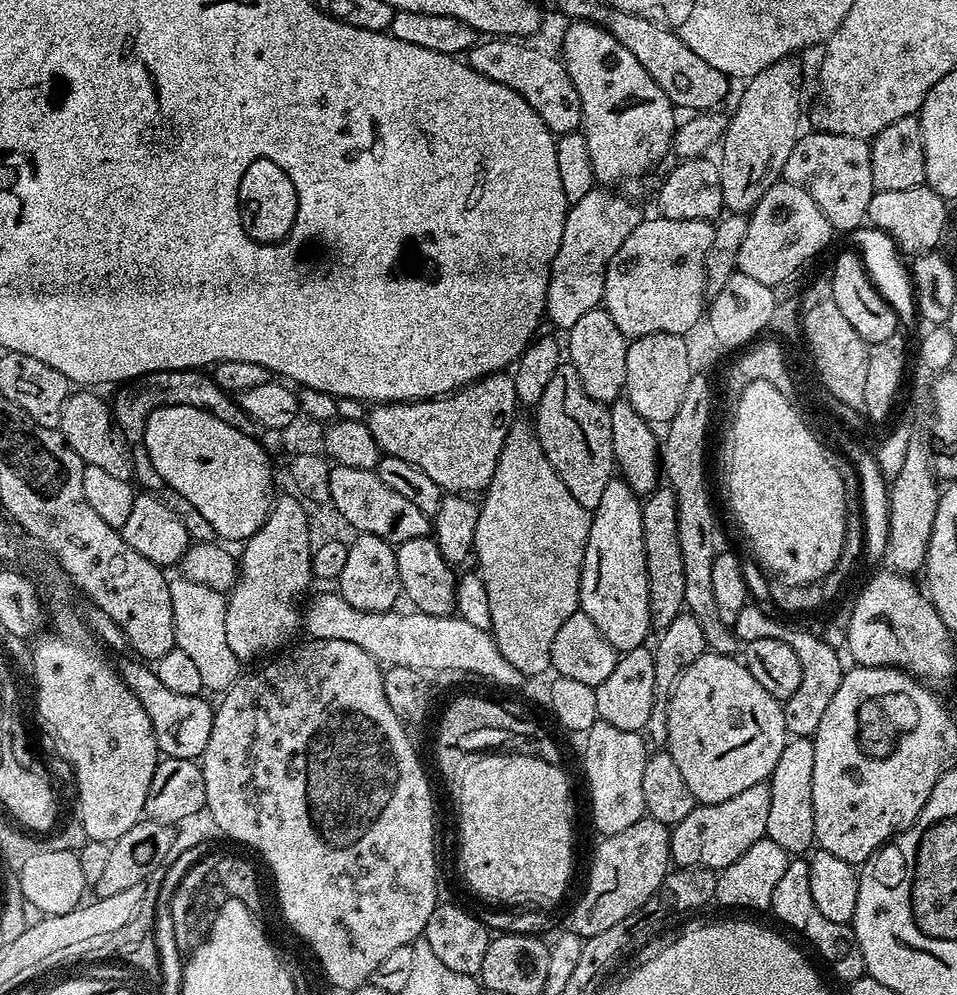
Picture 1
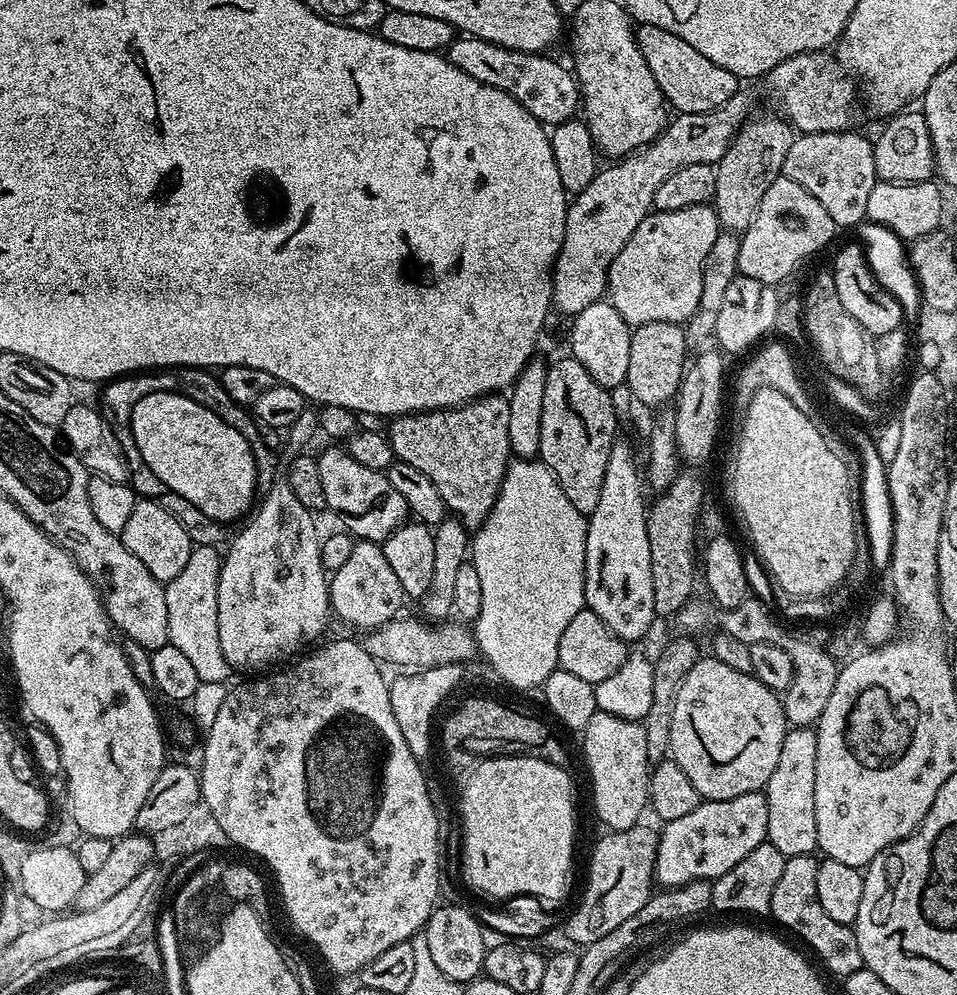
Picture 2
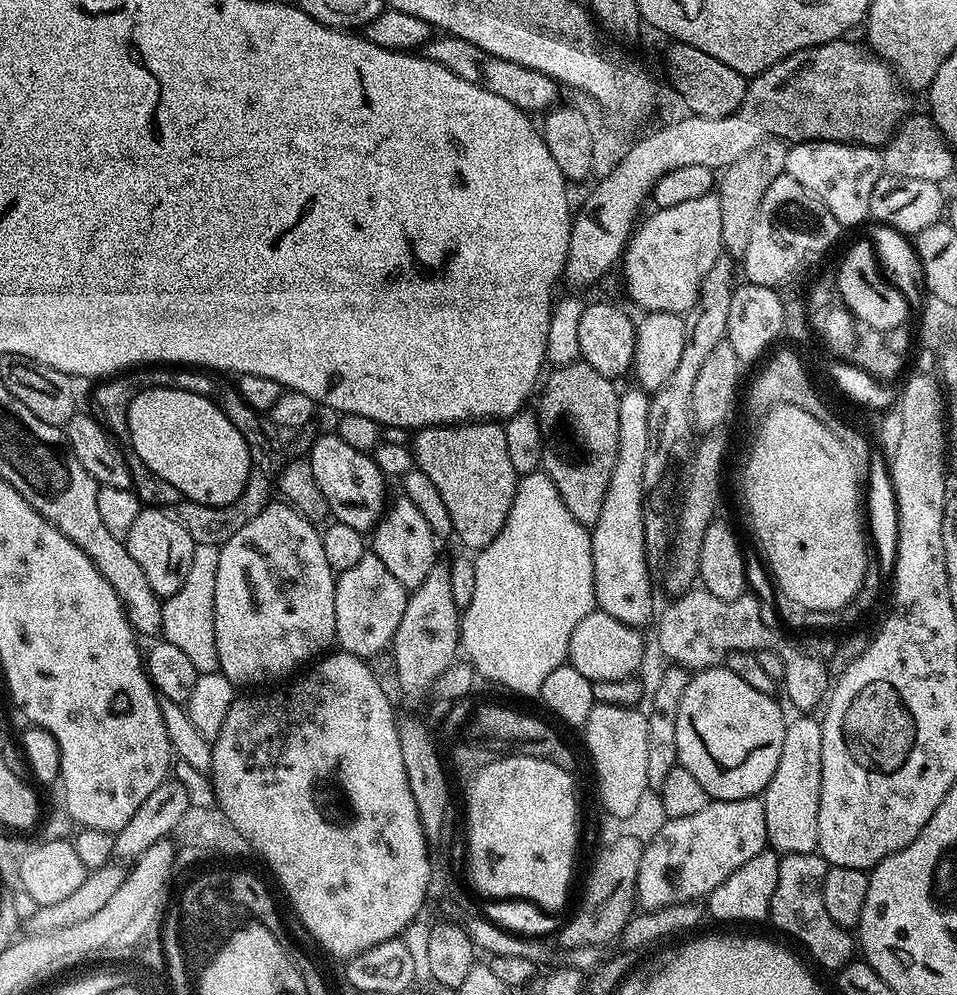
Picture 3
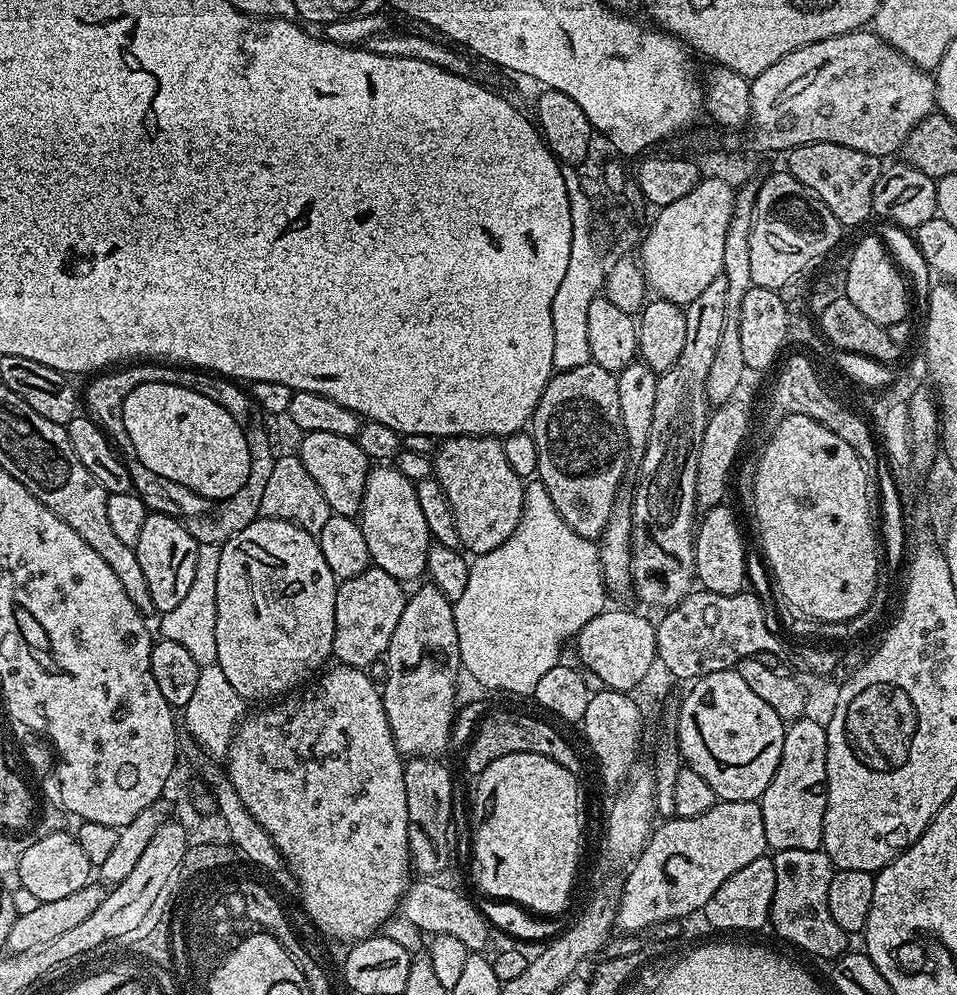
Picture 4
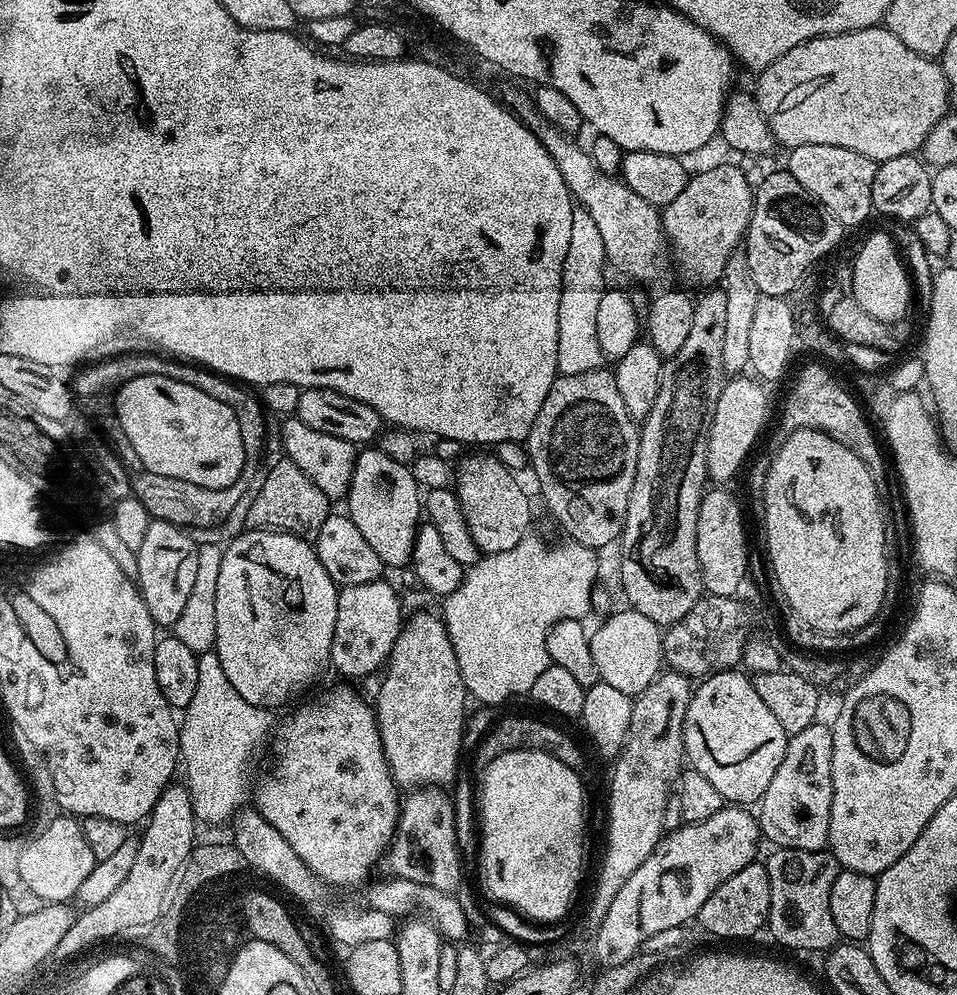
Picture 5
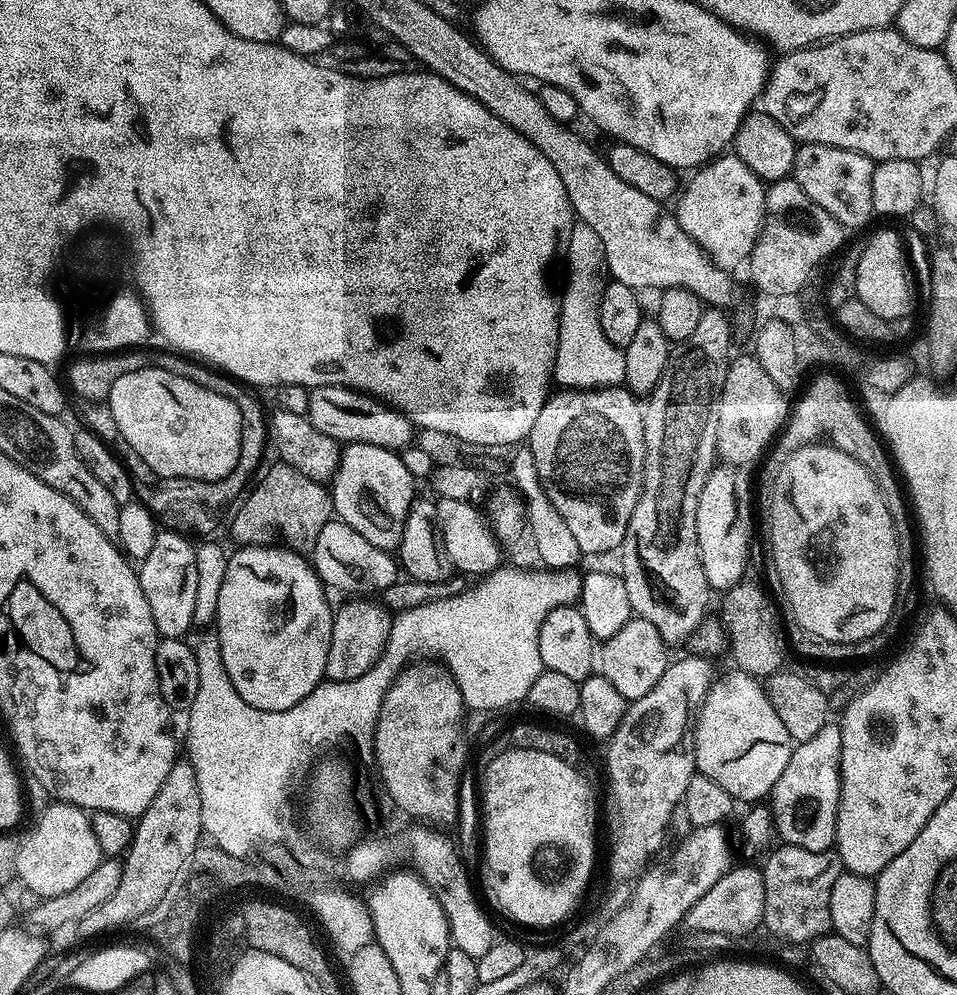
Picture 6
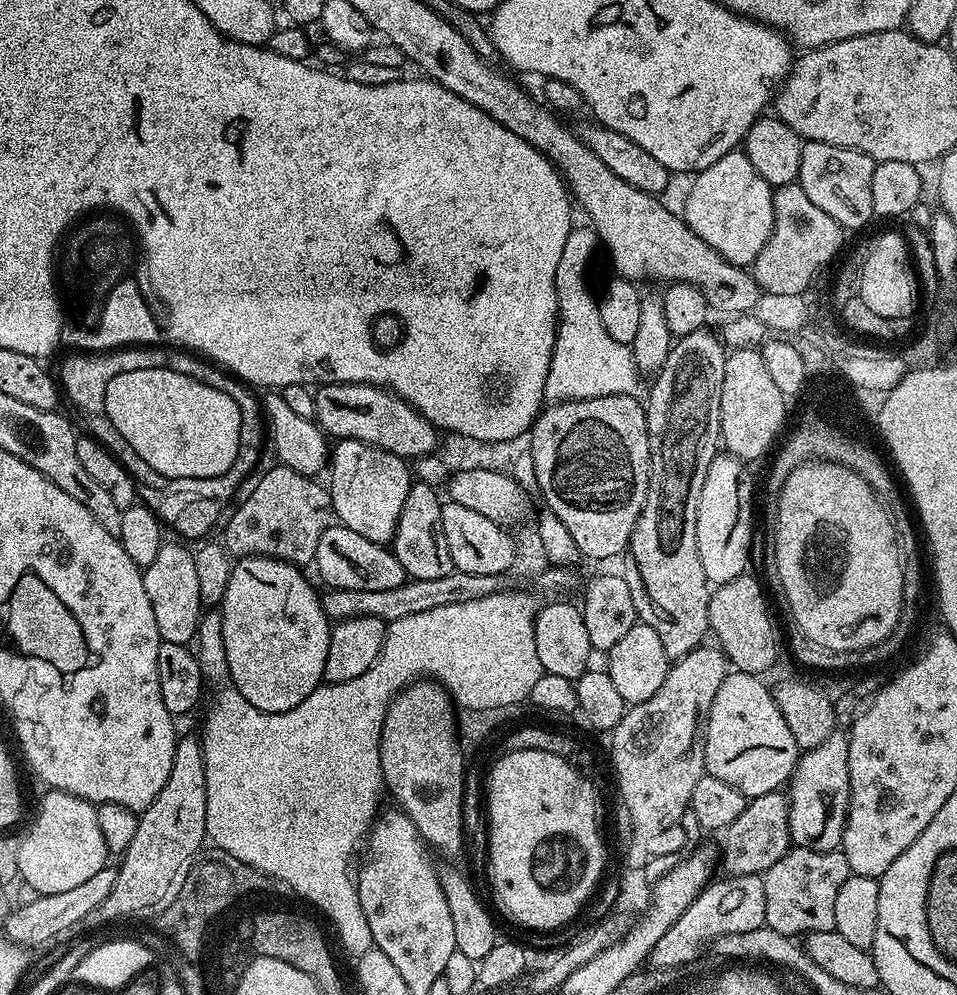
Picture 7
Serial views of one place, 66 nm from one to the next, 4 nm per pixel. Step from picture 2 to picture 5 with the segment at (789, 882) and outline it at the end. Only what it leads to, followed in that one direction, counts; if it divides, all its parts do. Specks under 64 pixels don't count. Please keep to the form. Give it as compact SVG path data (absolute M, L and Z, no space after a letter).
M776 848L766 859L766 867L770 878L766 932L784 948L801 948L804 952L819 954L835 948L841 935L830 914L830 886L834 886L834 878L838 878L842 869L831 851Z

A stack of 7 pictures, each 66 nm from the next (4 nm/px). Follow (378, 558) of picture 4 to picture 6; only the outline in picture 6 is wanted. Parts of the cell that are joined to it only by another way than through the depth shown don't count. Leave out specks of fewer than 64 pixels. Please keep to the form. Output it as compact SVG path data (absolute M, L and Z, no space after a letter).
M346 444L340 453L340 465L330 482L333 513L346 526L354 526L370 546L395 553L402 542L406 518L412 501L417 499L418 480L402 464L391 448L369 444Z

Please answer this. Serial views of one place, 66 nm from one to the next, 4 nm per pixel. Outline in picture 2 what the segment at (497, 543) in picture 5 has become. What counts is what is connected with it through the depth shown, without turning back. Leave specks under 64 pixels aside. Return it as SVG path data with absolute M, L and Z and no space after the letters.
M493 394L491 396L481 396L480 399L473 400L471 404L461 404L458 408L437 408L435 412L414 412L411 416L397 416L389 423L392 425L386 428L386 435L392 447L393 457L399 463L405 464L406 466L414 466L414 470L422 470L422 474L426 474L426 478L430 478L430 482L434 482L438 494L442 494L442 502L444 503L445 509L449 513L454 514L455 519L459 520L465 528L475 530L481 528L486 522L486 518L498 498L500 487L502 486L502 478L506 474L510 457L513 455L510 446L509 415L510 402L508 401L508 396L504 394Z

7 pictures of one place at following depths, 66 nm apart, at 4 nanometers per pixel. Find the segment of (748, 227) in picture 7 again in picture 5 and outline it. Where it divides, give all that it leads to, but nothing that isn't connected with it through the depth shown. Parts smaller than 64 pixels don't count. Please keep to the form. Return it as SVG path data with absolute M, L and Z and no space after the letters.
M720 164L717 168L708 168L705 172L700 172L691 177L686 186L686 190L682 190L682 194L678 194L678 198L674 198L674 202L670 202L668 207L663 209L662 219L664 222L664 235L670 241L670 248L676 251L676 260L680 263L680 268L689 276L692 280L701 280L704 286L712 286L717 283L723 277L724 271L726 270L726 262L730 258L730 254L737 251L741 247L742 241L748 234L748 223L752 217L752 205L754 203L754 188L748 180L744 177L744 172L740 168L735 168L732 164Z

